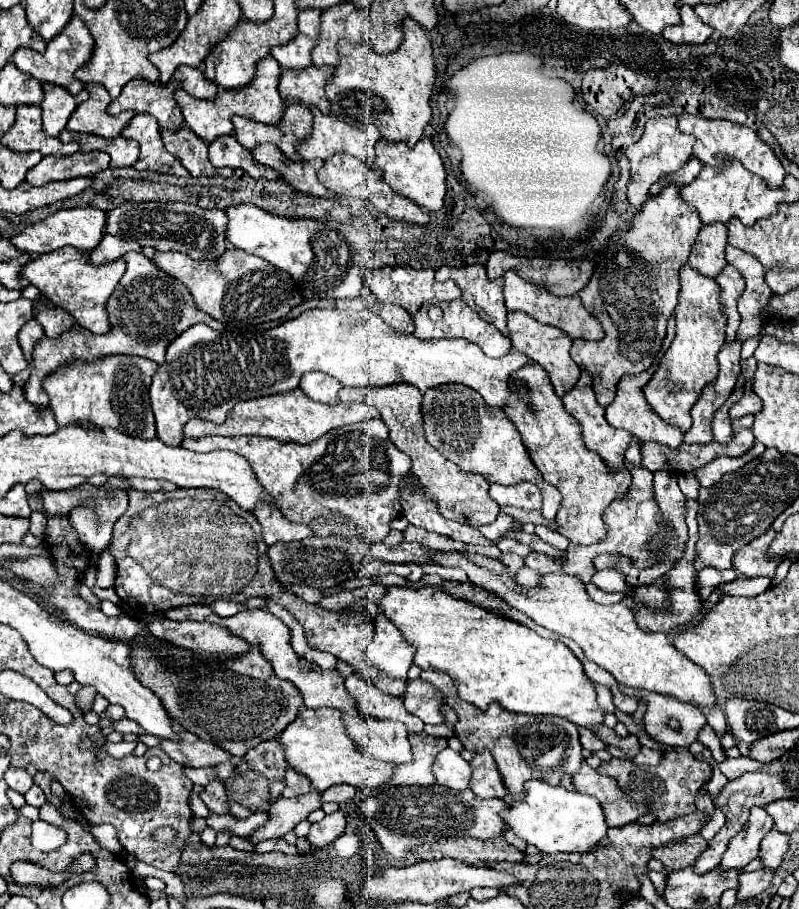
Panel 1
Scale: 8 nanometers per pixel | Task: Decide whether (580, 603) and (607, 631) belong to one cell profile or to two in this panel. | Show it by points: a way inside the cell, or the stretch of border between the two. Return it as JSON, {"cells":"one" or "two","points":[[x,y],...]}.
{"cells":"one","points":[[595,619]]}

